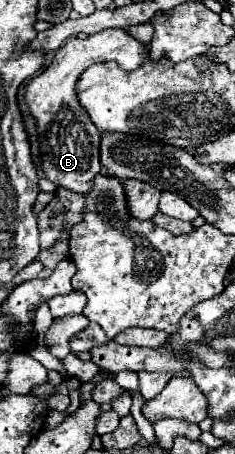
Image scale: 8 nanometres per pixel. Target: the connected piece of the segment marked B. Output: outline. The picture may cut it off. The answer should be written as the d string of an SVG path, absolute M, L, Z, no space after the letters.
M104 29L78 43L70 39L56 51L52 63L28 83L26 103L30 107L30 113L36 117L40 133L40 169L58 187L66 187L70 191L86 195L86 191L94 187L94 175L98 175L102 169L98 155L100 131L94 127L94 123L90 123L90 115L82 111L82 105L76 97L76 83L82 71L86 71L86 67L94 63L104 61L116 61L122 69L134 71L144 63L144 59L148 57L146 53L146 45L132 39L124 29Z

